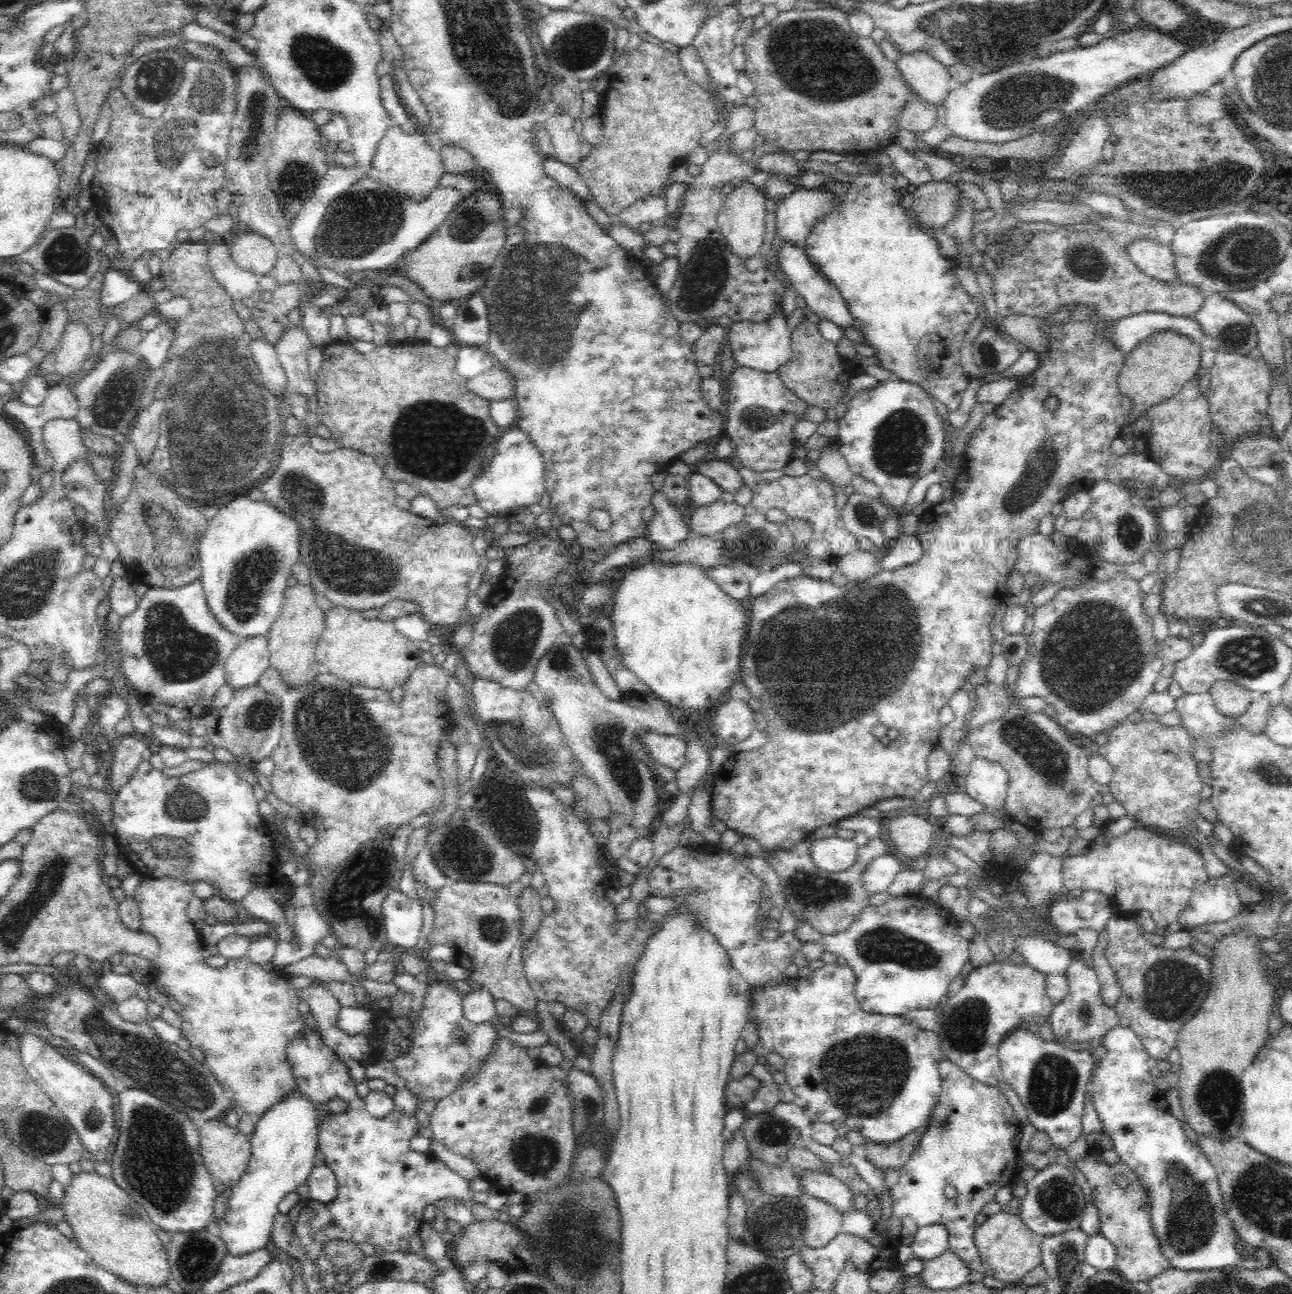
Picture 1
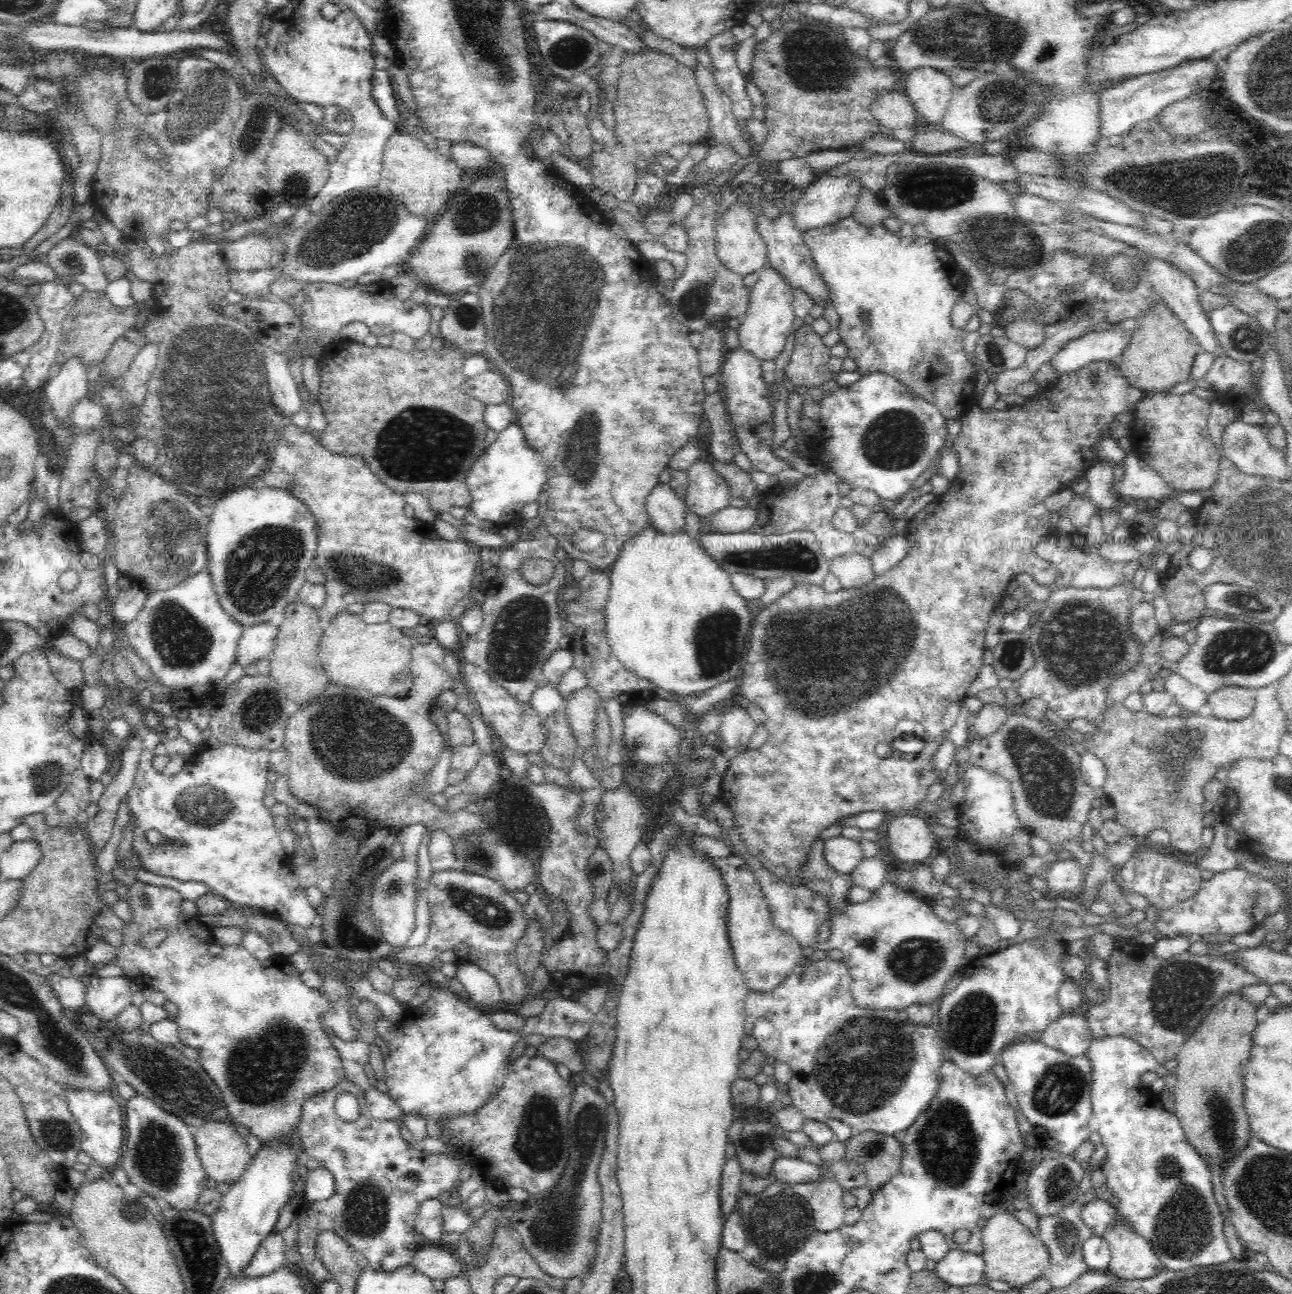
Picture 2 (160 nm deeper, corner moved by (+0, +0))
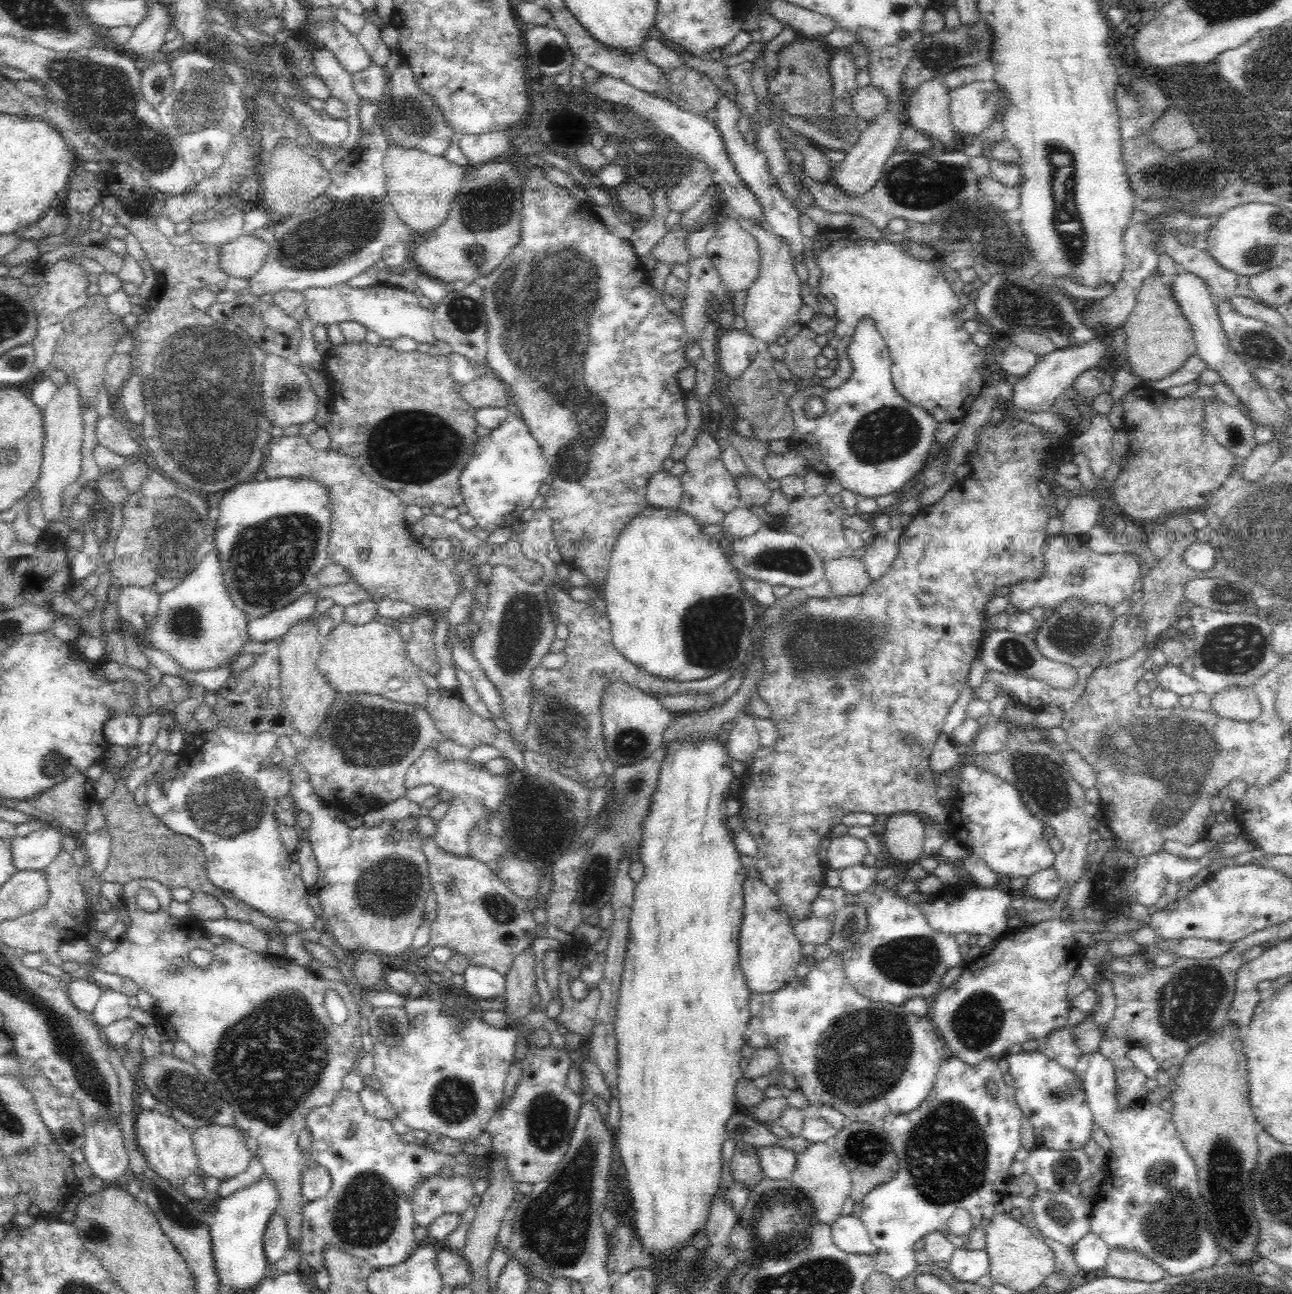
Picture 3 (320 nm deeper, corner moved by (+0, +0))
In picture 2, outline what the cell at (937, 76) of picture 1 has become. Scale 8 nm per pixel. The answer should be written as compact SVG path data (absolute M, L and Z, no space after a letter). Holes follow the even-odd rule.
M932 67L914 69L908 73L904 88L901 89L910 99L919 125L923 129L938 130L946 116L953 93L954 84L944 71Z

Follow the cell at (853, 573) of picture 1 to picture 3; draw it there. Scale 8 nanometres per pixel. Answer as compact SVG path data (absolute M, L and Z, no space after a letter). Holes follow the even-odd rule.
M854 556L824 560L824 578L830 583L834 597L862 594L872 581L866 572L863 559L856 559Z

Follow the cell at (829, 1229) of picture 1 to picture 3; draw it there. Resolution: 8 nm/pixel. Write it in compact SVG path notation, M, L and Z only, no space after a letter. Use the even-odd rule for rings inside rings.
M830 1141L810 1143L803 1152L796 1153L796 1167L790 1176L790 1180L799 1189L804 1191L811 1200L816 1218L819 1222L831 1224L840 1216L840 1209L844 1200L849 1196L851 1177L848 1168L841 1160Z

